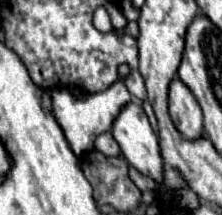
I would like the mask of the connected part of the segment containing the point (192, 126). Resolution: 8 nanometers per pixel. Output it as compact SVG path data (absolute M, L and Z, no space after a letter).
M177 78L169 86L169 114L183 138L189 140L201 138L203 134L201 106L193 98L191 90Z

